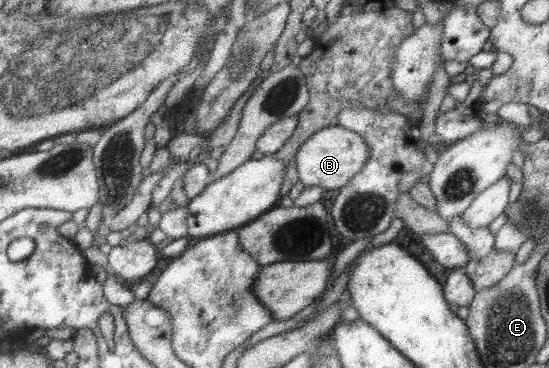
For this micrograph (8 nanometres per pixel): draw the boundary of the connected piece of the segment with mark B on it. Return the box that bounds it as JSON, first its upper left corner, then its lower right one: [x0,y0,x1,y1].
[295,124,369,190]

